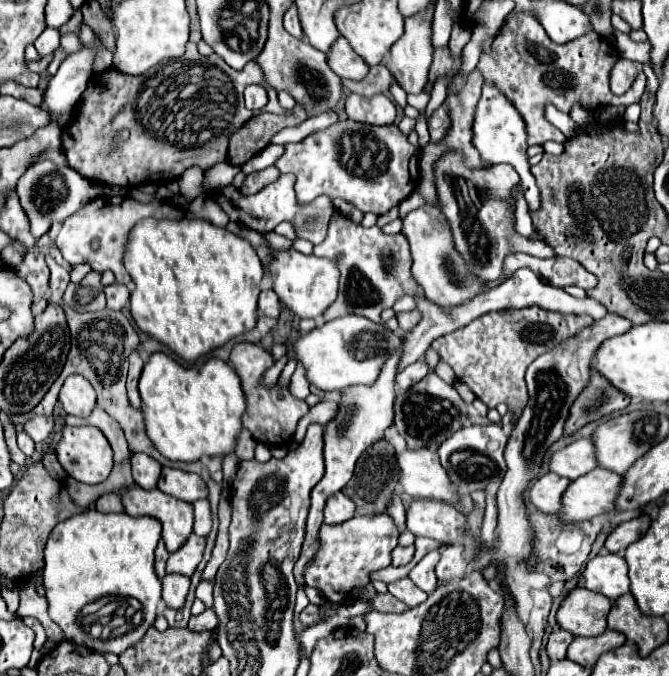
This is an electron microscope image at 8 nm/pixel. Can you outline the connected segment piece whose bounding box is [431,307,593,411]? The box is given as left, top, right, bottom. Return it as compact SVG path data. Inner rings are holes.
M541 307L493 311L449 335L435 339L431 347L439 353L439 359L455 371L457 381L465 383L489 409L505 403L507 407L521 411L523 403L527 403L527 367L543 351L555 347L559 341L579 333L591 323L593 319L589 315L563 315Z

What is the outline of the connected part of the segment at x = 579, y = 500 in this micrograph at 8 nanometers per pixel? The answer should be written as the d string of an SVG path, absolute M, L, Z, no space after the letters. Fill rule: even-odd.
M601 467L571 481L561 497L561 509L557 511L559 523L579 523L613 511L619 485L621 475Z

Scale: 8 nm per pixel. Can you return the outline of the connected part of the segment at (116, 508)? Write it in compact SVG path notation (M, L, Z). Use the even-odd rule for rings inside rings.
M105 493L95 501L95 509L101 513L121 513L123 505L117 493Z

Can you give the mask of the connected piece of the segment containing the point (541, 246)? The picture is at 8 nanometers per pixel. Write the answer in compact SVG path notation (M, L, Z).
M441 157L435 163L435 189L439 199L439 211L445 215L453 233L457 253L465 259L469 271L483 281L497 279L501 275L503 259L513 253L529 253L535 257L553 257L551 247L543 241L533 241L515 231L515 209L511 205L511 191L519 183L519 175L511 165L491 165L483 169L471 169L463 157Z

